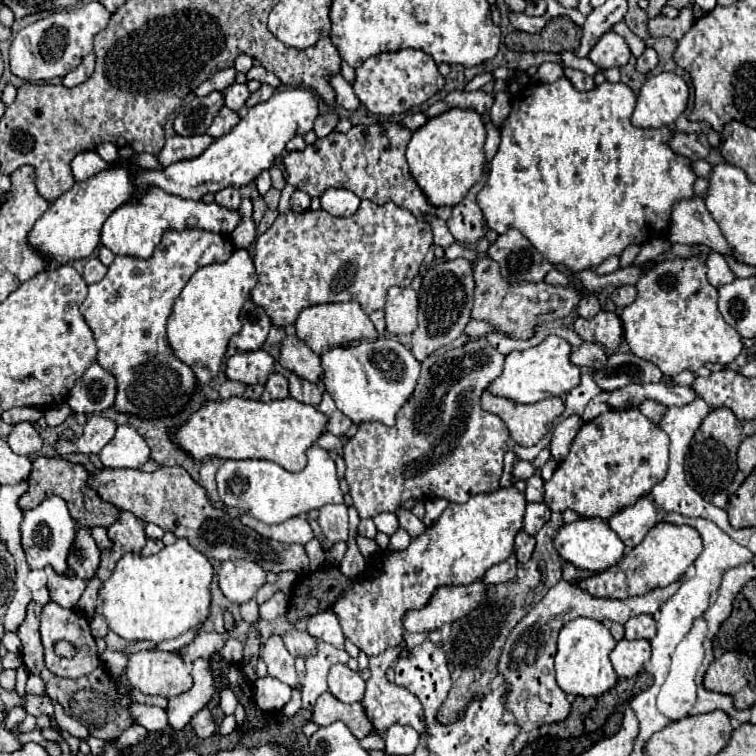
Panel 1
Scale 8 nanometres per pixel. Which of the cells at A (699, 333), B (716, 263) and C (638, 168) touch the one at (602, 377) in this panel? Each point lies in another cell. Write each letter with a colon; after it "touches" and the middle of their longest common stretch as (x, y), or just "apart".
A: touches (647, 360)
B: apart
C: apart

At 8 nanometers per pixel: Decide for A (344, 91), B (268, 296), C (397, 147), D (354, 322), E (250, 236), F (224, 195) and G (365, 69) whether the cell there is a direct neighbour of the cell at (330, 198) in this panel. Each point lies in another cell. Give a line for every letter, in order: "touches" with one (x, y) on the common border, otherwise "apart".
A: apart
B: touches (341, 216)
C: touches (341, 188)
D: apart
E: apart
F: apart
G: apart

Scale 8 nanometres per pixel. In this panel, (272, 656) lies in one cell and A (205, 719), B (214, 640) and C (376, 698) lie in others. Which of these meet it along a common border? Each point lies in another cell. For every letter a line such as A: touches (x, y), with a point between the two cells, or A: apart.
A: apart
B: apart
C: apart

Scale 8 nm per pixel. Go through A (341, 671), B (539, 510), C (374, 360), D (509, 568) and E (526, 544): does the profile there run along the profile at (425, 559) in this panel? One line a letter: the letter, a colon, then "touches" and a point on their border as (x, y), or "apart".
A: apart
B: touches (523, 516)
C: apart
D: touches (495, 564)
E: touches (514, 540)

